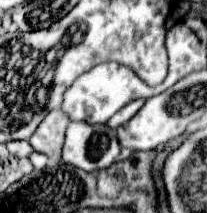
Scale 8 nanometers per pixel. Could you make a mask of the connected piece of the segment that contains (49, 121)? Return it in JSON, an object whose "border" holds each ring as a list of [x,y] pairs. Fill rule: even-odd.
{"border":[[[50,110],[28,142],[36,152],[42,152],[52,160],[58,160],[64,144],[66,126],[68,126],[68,118],[60,110]]]}

